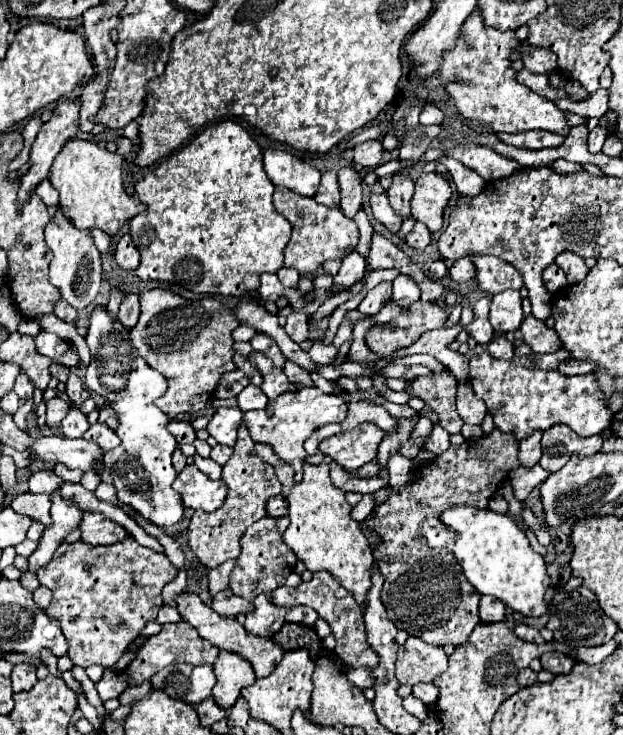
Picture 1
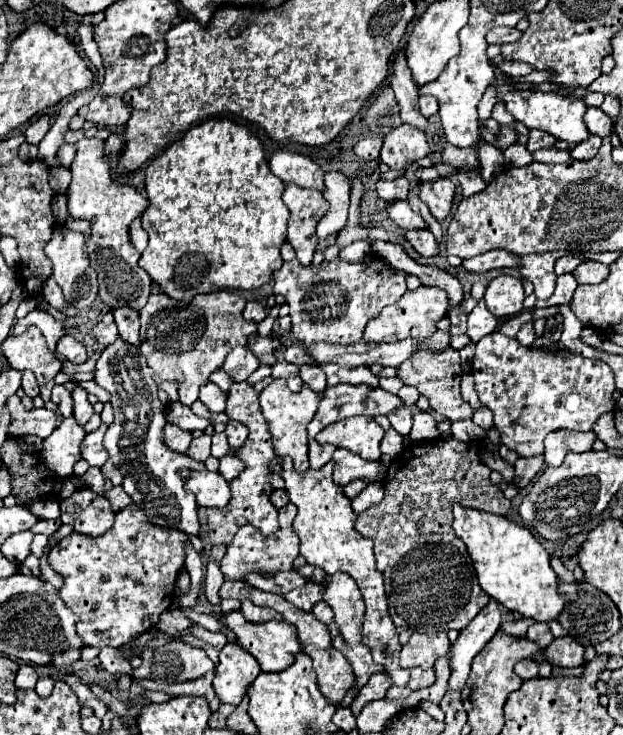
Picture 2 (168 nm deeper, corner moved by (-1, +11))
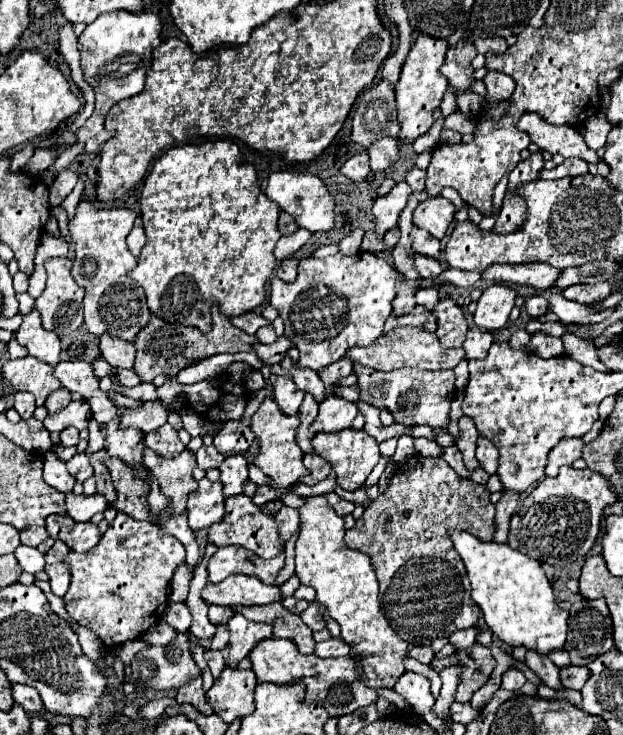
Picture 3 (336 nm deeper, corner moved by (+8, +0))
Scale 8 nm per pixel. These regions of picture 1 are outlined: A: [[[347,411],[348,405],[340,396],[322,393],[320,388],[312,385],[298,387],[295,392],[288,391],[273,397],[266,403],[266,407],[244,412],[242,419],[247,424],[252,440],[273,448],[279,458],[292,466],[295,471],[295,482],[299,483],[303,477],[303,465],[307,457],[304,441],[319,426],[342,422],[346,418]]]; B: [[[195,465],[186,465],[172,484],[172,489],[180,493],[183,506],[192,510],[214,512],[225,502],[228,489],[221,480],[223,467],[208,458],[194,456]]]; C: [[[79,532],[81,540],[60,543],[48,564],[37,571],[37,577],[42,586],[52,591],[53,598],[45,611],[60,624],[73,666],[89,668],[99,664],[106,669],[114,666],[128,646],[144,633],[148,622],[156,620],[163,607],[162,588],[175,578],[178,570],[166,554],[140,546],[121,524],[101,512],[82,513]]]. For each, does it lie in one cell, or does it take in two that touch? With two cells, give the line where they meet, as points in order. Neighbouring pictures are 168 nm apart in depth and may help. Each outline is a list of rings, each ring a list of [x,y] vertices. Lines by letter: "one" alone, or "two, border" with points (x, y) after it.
A: one
B: two, border (195, 464), (210, 478), (220, 479)
C: two, border (129, 535), (114, 543), (103, 545), (90, 545), (81, 541)

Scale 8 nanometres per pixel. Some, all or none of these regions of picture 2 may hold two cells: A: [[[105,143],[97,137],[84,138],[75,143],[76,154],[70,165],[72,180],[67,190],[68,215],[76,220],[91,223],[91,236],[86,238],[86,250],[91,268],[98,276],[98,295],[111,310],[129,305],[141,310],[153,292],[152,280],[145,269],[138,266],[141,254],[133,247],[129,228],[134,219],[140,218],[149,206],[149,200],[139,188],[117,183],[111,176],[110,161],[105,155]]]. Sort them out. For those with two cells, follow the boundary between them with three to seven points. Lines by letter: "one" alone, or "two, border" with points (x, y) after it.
A: one

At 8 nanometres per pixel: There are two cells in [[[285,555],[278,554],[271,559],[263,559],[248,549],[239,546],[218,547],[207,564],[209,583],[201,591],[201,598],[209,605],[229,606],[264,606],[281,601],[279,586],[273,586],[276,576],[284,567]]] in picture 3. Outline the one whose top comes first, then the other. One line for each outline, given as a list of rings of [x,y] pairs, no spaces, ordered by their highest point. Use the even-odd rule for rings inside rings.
[[[233,545],[218,547],[208,560],[207,571],[209,581],[213,582],[225,580],[230,575],[243,574],[253,576],[264,584],[273,585],[280,570],[285,568],[284,564],[284,553],[271,559],[263,559],[248,549]]]
[[[230,575],[219,582],[209,581],[201,591],[201,598],[209,605],[264,606],[281,601],[279,586],[264,584],[253,576]]]

